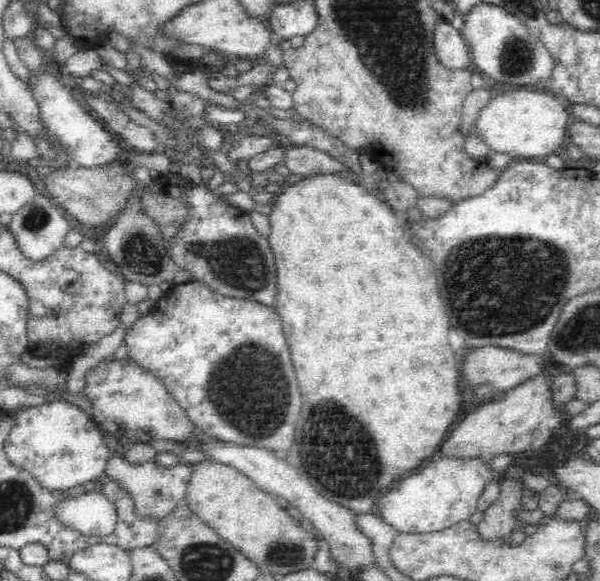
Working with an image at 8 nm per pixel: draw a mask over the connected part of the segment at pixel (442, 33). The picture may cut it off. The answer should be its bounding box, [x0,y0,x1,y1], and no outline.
[434,19,472,69]

